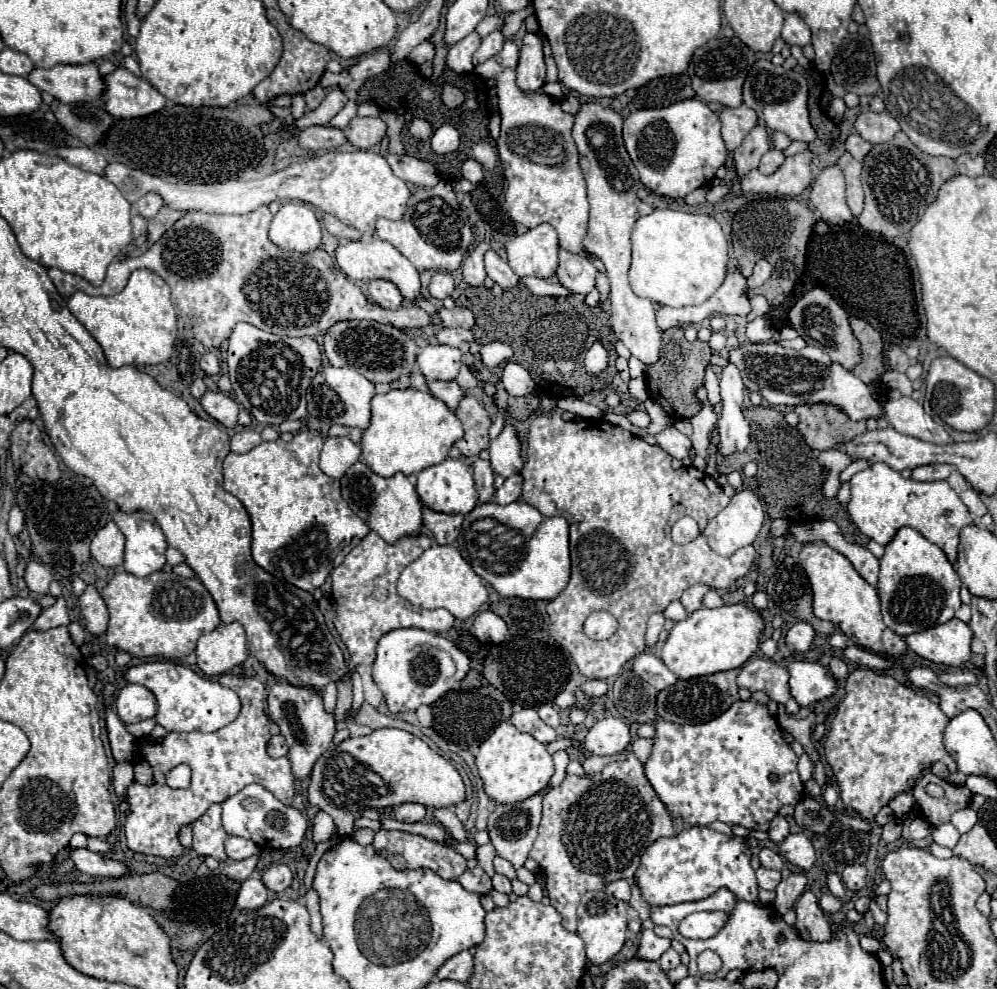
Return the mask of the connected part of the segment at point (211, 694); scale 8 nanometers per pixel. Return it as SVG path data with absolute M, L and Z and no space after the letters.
M153 661L131 667L125 673L129 683L145 685L149 691L155 693L157 699L157 723L167 731L203 731L211 733L217 731L231 721L237 719L241 711L241 701L235 691L223 687L217 681L205 679L191 671L185 665L177 665L171 661Z

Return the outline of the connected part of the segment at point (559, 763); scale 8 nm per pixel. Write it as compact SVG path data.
M557 751L557 753L553 753L553 762L555 766L555 772L553 777L551 777L551 785L549 787L553 787L553 785L559 785L561 781L563 781L563 777L565 777L565 769L567 769L567 763L569 763L569 755L565 753L565 751Z

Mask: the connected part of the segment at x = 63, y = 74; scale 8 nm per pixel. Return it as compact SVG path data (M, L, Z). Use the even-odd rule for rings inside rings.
M95 63L55 65L51 69L35 67L27 75L27 81L39 91L51 93L61 103L95 101L101 95L101 89L105 89Z

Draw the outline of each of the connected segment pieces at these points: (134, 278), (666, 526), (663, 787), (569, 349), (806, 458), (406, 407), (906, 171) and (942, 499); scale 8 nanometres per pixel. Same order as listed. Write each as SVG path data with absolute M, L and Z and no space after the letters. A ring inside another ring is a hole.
M135 269L125 289L109 297L91 297L75 291L67 299L67 307L103 347L109 367L153 365L167 361L173 353L177 337L175 307L167 283L151 269Z
M549 413L549 415L540 414L537 415L537 417L533 417L533 419L531 419L531 425L529 425L529 433L527 433L527 461L525 461L525 465L523 465L521 477L523 477L523 493L521 493L521 497L523 497L525 503L529 503L531 507L539 509L545 517L561 515L561 517L565 517L565 519L569 521L569 529L571 529L571 581L569 581L569 585L565 587L565 591L563 591L559 597L555 597L553 601L549 601L549 605L547 605L547 613L549 613L549 619L551 619L549 633L551 633L551 637L553 637L565 651L571 653L571 657L575 659L579 671L581 671L585 677L589 677L589 679L607 679L607 677L613 677L613 675L617 675L617 673L623 669L623 665L625 665L629 659L633 659L635 655L647 651L647 645L645 645L645 629L647 629L647 619L649 619L651 613L663 611L671 601L679 599L679 597L683 595L683 591L689 589L691 585L705 583L705 585L709 585L709 587L713 587L713 589L725 589L725 587L729 587L735 579L739 579L739 577L743 577L743 575L749 573L749 569L753 567L753 561L755 561L755 557L757 557L753 545L747 545L747 547L739 549L739 553L733 553L731 557L721 557L721 555L717 555L717 553L707 545L707 539L705 539L705 535L703 535L703 529L705 529L707 523L709 523L723 507L727 507L727 503L729 503L729 497L723 493L723 489L721 489L707 473L703 473L703 471L699 471L699 469L695 469L695 467L673 469L673 467L671 467L671 457L669 457L665 451L657 449L655 445L645 445L645 441L641 441L641 439L635 437L633 433L629 433L629 431L625 431L625 429L621 429L621 427L615 427L615 425L603 421L603 419L577 419L577 421L569 421L569 423L567 423L567 421L561 419L560 413ZM685 515L693 517L693 519L699 523L699 531L701 531L701 533L699 533L697 539L693 539L693 541L687 543L687 545L675 545L673 539L671 539L671 527L673 527L673 523L675 523L677 519L681 519L681 517L685 517ZM593 611L607 611L607 613L611 613L611 615L617 619L619 627L617 627L615 635L611 635L611 637L605 639L605 641L595 641L595 639L589 639L589 637L583 633L583 623L585 623L585 619L587 619Z
M739 699L725 713L707 723L677 725L671 721L655 719L653 725L653 747L649 759L643 763L643 771L673 819L683 819L687 825L699 827L711 825L713 821L723 821L731 827L743 825L751 831L767 831L769 823L783 805L795 805L803 797L803 781L797 773L799 759L783 739L777 719L769 713L767 705L755 699Z
M517 283L511 289L505 289L503 295L495 297L485 287L467 287L455 303L459 307L467 307L475 315L475 325L471 327L475 341L479 345L491 341L509 343L515 351L513 363L525 367L531 373L531 379L537 383L539 391L553 399L563 399L567 395L583 397L593 391L603 391L613 377L615 371L615 337L609 325L609 313L601 307L587 307L585 297L569 295L569 297L537 297L523 283ZM595 341L601 341L609 353L609 365L603 373L587 373L585 371L585 353L591 349Z
M751 407L743 411L745 419L751 421L751 445L740 454L722 456L717 448L716 467L719 474L727 475L731 471L742 471L747 461L757 463L757 481L759 481L759 497L767 507L771 519L785 517L791 523L805 523L809 519L835 521L845 535L847 541L853 541L855 525L847 517L847 511L841 507L837 499L825 499L821 495L823 477L821 465L815 461L813 449L805 445L801 433L795 427L789 427L783 419L783 413L775 407ZM765 433L765 437L763 437Z
M411 387L397 389L371 399L371 425L361 437L363 461L381 477L391 477L395 473L411 475L447 459L451 445L461 437L461 421L443 401Z
M899 131L889 143L875 145L863 161L861 183L865 191L865 205L859 215L859 225L865 231L875 231L883 237L907 235L913 221L917 221L927 205L935 201L941 181L947 181L953 173L955 161L951 157L933 157L931 161L929 153L921 151L903 131Z
M873 463L871 467L855 473L849 483L851 499L847 511L863 535L877 541L879 545L887 545L897 529L909 525L917 529L925 539L939 545L951 563L957 559L959 531L973 523L973 519L959 495L947 485L947 481L919 483L915 479L901 477L899 471L885 463Z

